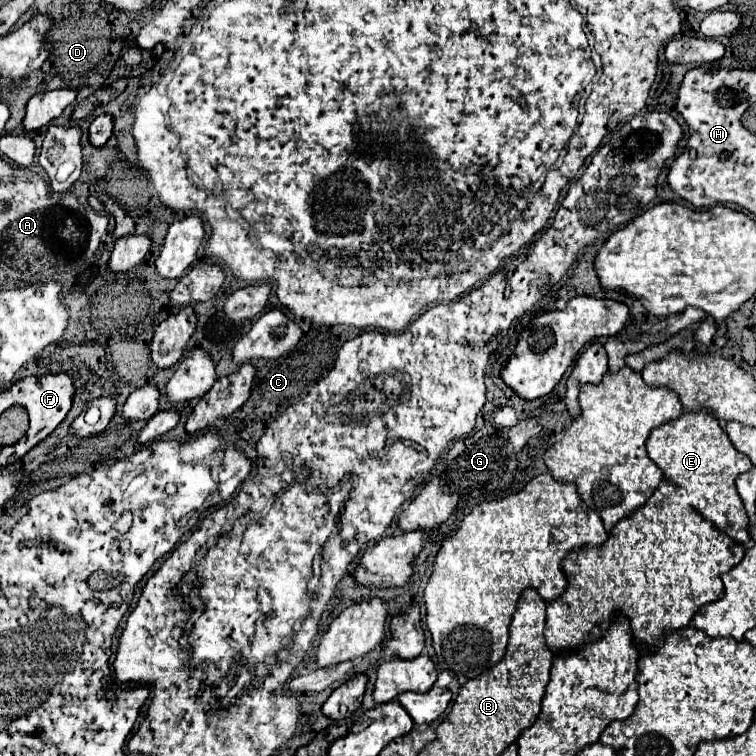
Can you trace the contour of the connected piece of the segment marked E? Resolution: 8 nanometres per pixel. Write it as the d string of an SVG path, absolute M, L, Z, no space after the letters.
M684 411L678 419L652 429L646 449L648 457L664 471L664 477L686 489L692 507L698 509L706 521L712 521L742 545L750 541L748 515L736 491L736 477L748 471L752 461L732 445L720 421L710 411Z

